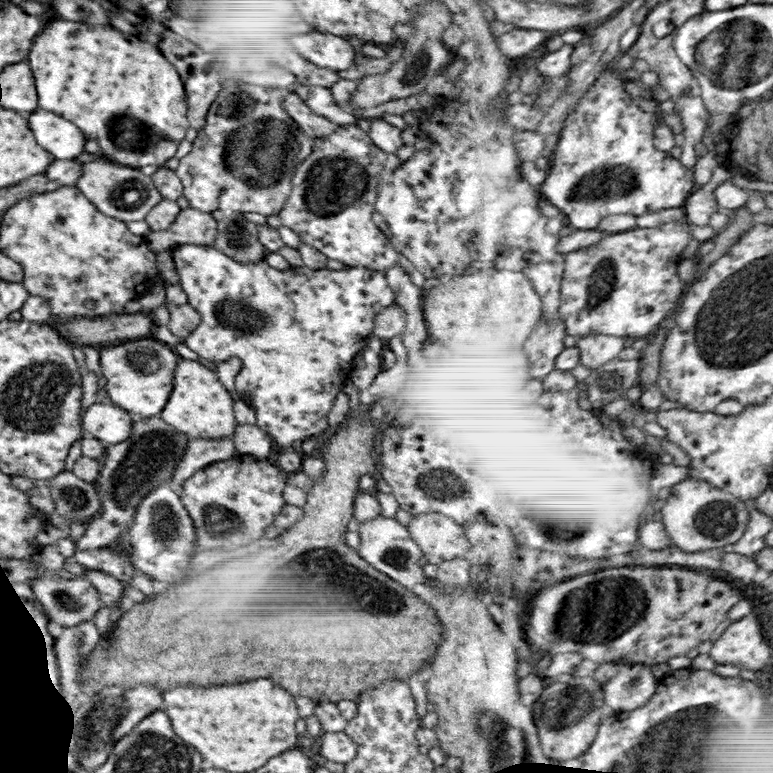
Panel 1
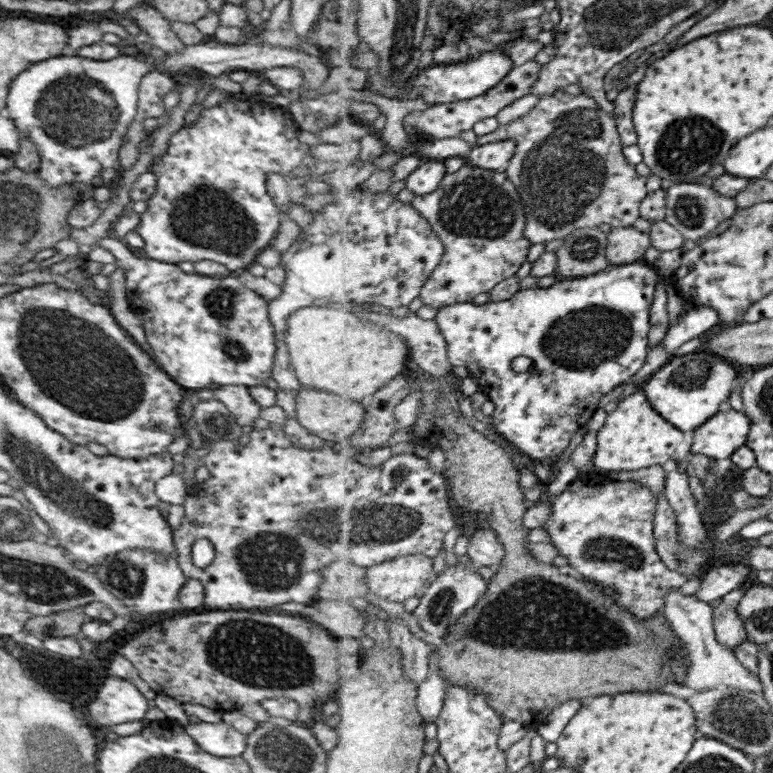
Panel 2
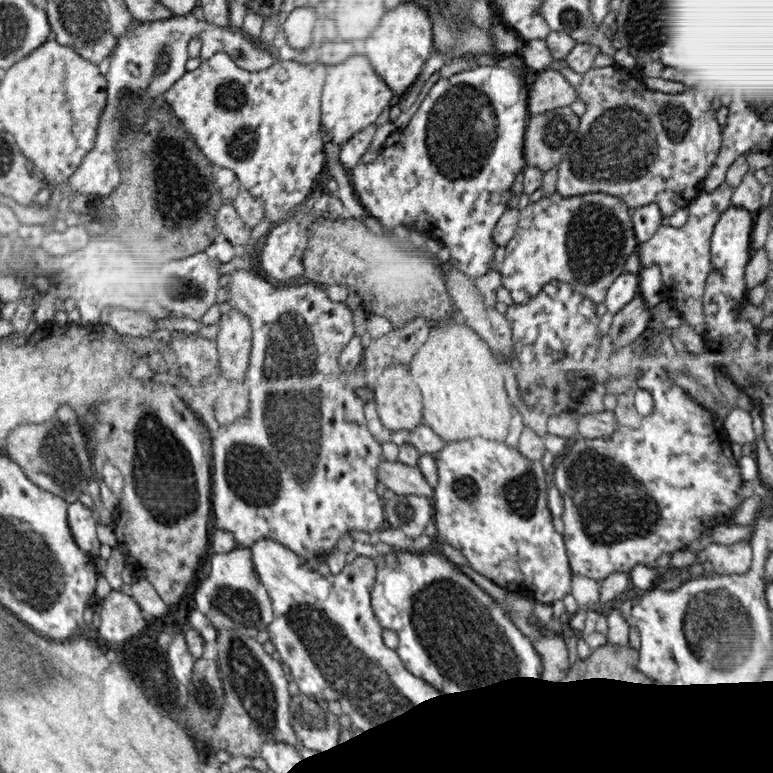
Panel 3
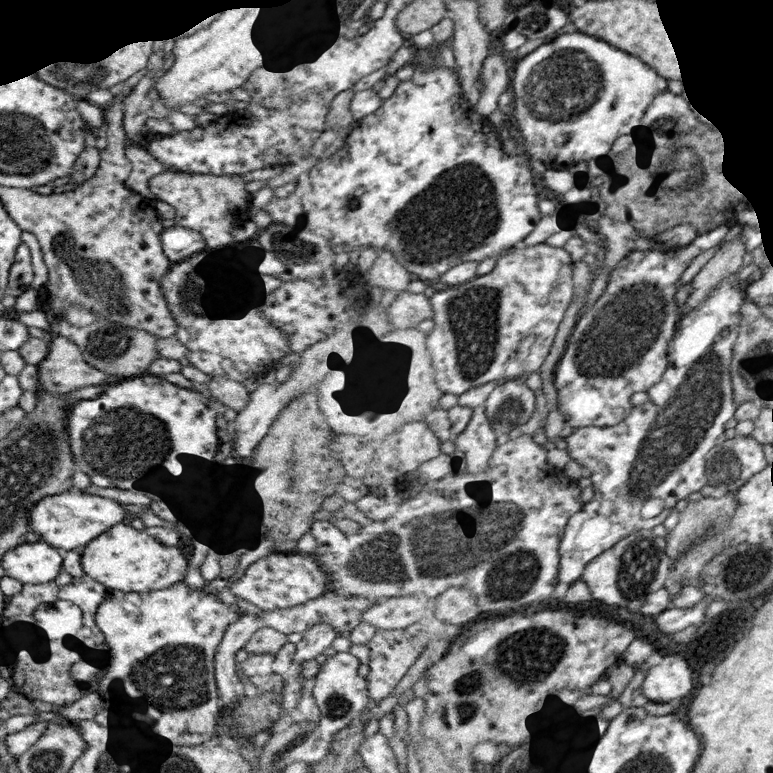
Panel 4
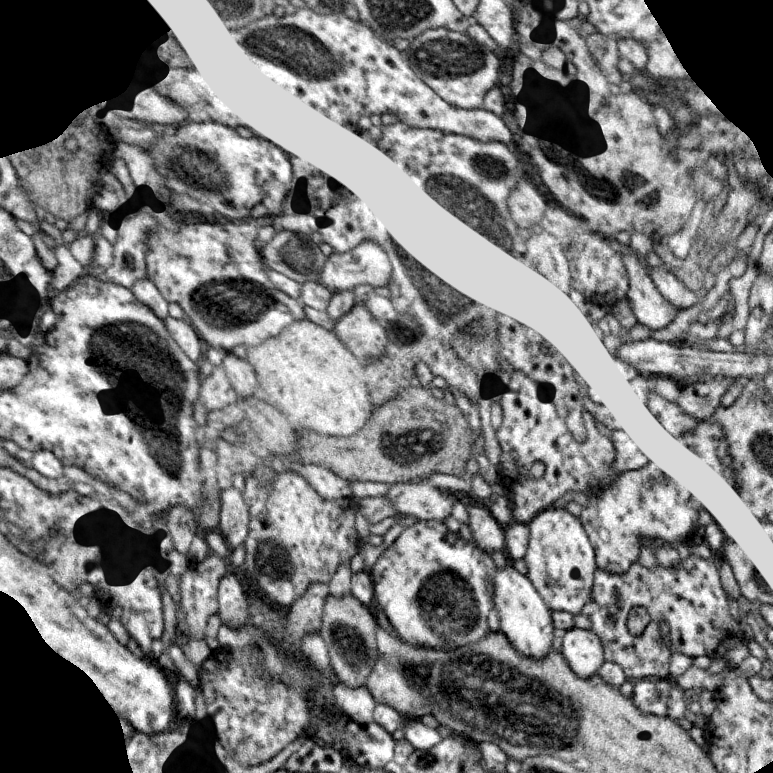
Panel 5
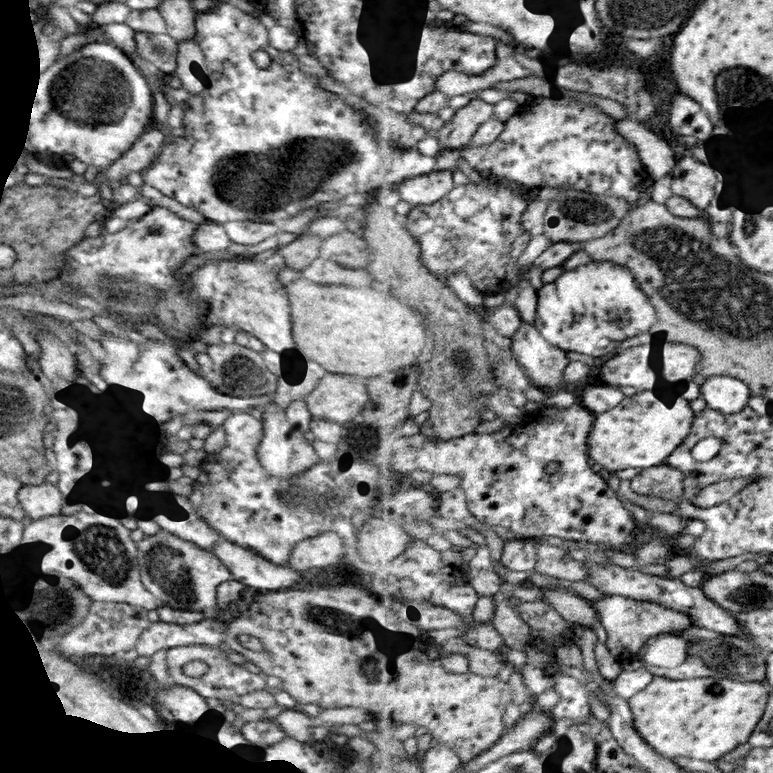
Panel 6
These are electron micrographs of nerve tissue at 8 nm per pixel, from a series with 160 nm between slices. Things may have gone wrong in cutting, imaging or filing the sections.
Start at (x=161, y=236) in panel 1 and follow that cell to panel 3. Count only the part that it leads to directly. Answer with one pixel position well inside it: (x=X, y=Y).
(x=550, y=89)

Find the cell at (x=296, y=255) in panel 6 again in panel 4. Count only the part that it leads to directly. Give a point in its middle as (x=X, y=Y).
(x=387, y=271)

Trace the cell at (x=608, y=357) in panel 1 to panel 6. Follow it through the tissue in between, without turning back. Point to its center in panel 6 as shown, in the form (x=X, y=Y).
(x=282, y=451)

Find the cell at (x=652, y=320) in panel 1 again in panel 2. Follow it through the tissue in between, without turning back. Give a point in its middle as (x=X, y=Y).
(x=196, y=349)

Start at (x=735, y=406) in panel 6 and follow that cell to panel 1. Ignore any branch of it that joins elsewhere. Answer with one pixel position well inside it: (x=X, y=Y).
(x=106, y=422)

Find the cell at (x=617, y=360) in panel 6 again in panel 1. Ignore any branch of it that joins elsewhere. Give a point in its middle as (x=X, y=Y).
(x=137, y=375)

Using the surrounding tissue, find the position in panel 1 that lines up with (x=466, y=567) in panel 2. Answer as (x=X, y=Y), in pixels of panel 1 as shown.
(x=380, y=539)

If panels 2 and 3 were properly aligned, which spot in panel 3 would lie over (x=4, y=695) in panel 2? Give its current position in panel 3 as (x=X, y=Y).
(x=141, y=734)

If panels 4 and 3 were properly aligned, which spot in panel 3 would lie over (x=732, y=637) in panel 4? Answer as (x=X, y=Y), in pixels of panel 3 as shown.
(x=141, y=685)

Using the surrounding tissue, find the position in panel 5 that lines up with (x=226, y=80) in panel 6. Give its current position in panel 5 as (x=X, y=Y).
(x=40, y=390)

